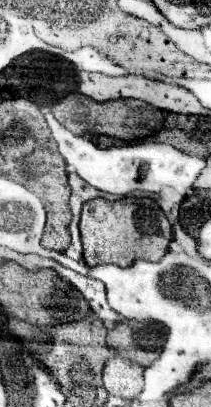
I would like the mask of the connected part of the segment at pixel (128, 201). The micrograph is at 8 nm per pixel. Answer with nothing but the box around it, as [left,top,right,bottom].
[79,196,171,268]

